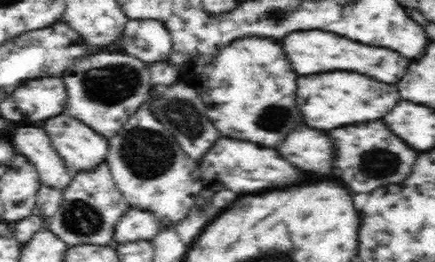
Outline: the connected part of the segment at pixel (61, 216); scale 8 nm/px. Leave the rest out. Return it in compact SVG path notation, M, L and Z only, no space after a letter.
M101 161L92 169L81 169L64 188L57 212L50 216L48 229L63 242L77 245L107 245L114 243L117 222L130 209L125 195L117 188L109 163Z

